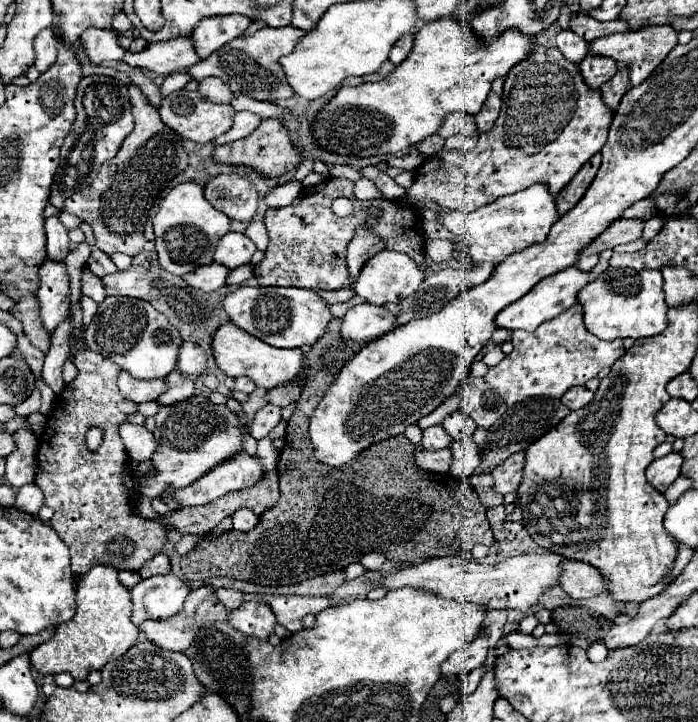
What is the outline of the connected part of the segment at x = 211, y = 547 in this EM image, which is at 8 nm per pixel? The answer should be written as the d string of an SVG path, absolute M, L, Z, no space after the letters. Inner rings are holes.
M333 319L327 325L325 335L313 345L311 355L321 359L321 367L311 367L311 377L305 381L301 399L297 409L293 411L285 435L285 447L279 453L277 473L281 483L281 499L273 509L267 509L259 519L259 525L249 533L227 531L219 537L203 539L193 551L181 557L181 569L185 579L189 581L205 581L215 575L225 575L233 579L241 579L255 585L293 585L317 575L333 573L345 569L349 563L359 561L363 555L371 551L381 551L393 563L411 563L419 565L433 557L447 557L457 555L459 551L469 551L475 543L491 545L495 541L491 525L485 515L485 505L479 501L473 487L457 479L453 475L437 475L423 471L415 465L413 451L415 445L405 435L395 435L381 443L373 443L371 447L363 449L353 461L341 467L329 467L315 459L311 439L309 439L309 419L313 409L325 395L327 387L335 381L339 367L345 363L337 361L323 361L327 347L339 347L339 319Z

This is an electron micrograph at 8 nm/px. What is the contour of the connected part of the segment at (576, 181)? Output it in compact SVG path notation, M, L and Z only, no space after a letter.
M595 153L581 169L579 173L569 181L569 185L559 191L555 195L555 201L557 201L557 207L559 207L559 213L565 215L571 207L575 207L575 203L583 197L583 193L587 191L587 187L591 185L597 169L599 169L599 163L601 163L601 153Z

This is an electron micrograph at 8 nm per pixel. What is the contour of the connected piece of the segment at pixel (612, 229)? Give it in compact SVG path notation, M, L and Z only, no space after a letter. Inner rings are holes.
M615 219L599 237L595 237L587 247L581 249L579 257L603 253L605 249L613 249L617 245L637 241L641 237L641 229L643 229L643 221L639 219Z

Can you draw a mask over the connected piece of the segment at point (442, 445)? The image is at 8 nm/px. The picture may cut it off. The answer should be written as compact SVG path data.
M435 425L431 429L423 429L423 439L421 439L421 445L429 451L437 451L437 449L447 449L451 445L451 437L449 433L441 427L441 425Z

